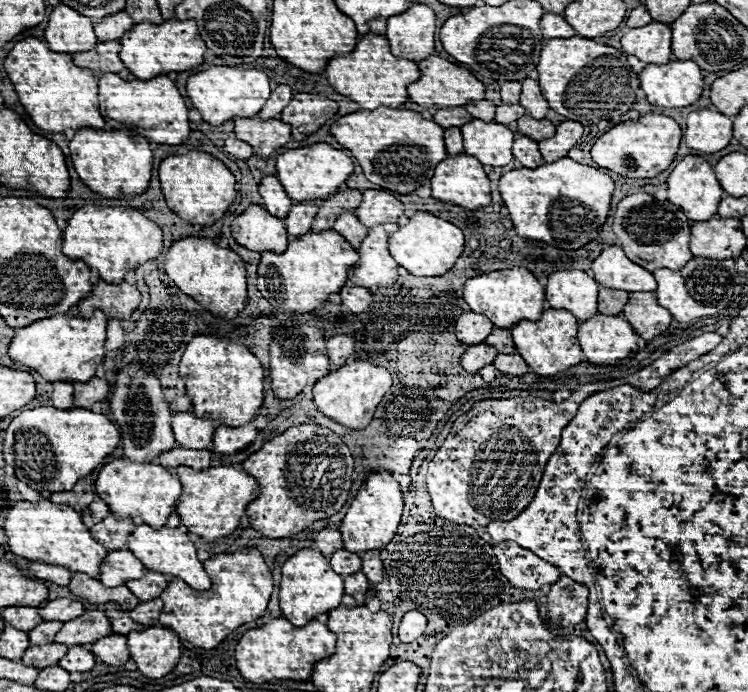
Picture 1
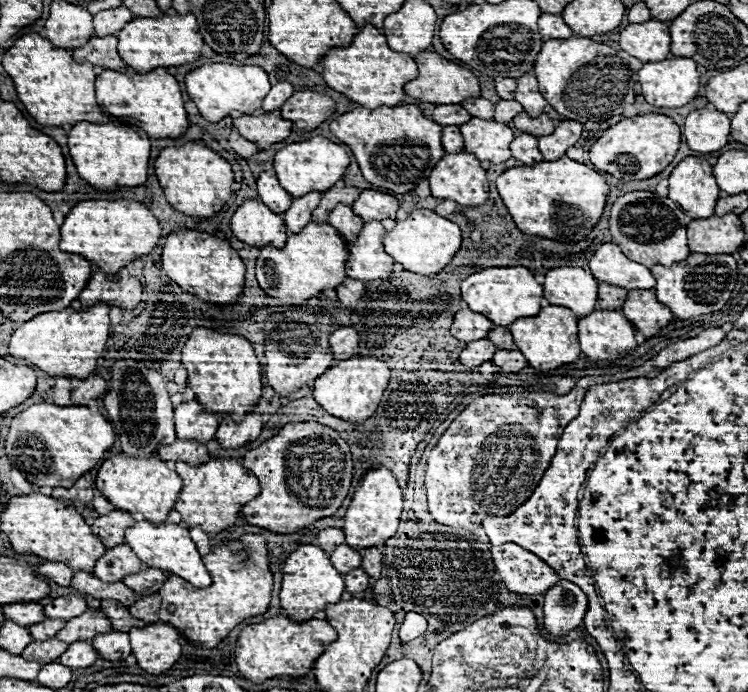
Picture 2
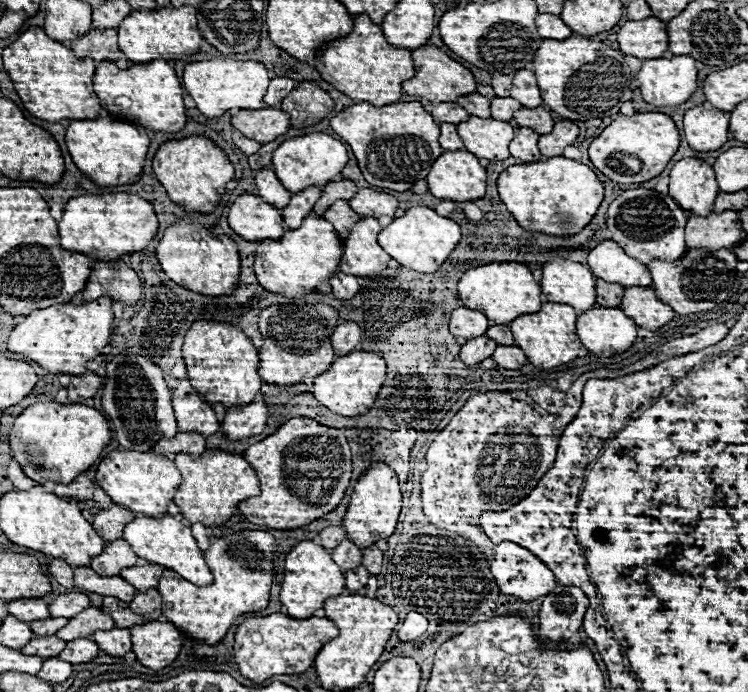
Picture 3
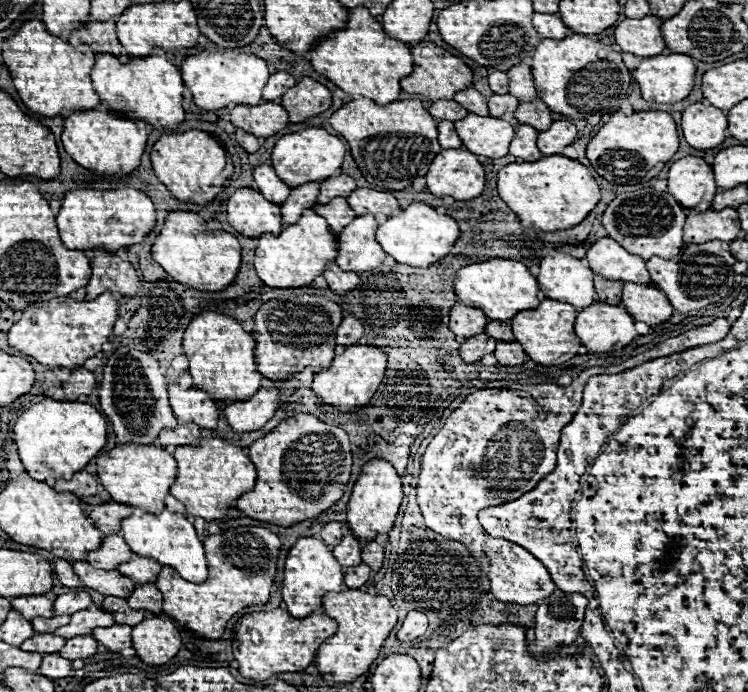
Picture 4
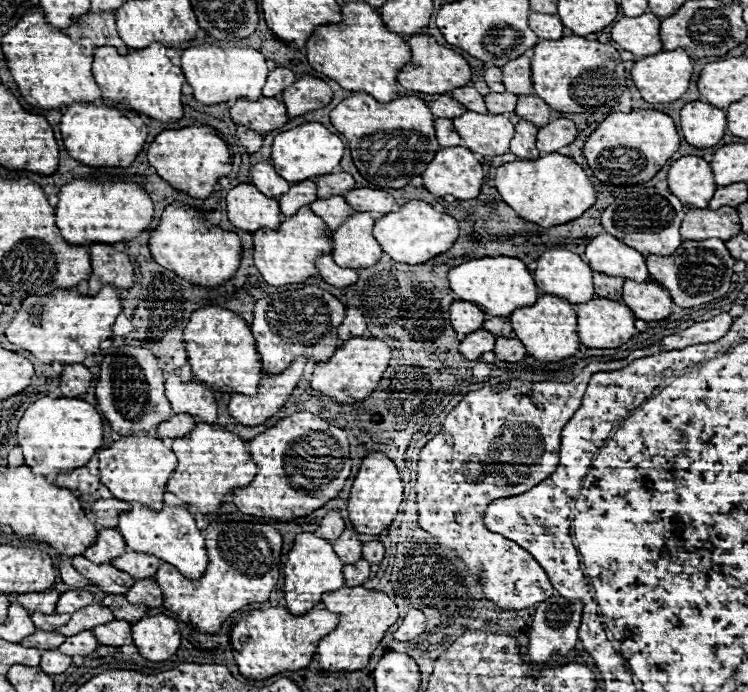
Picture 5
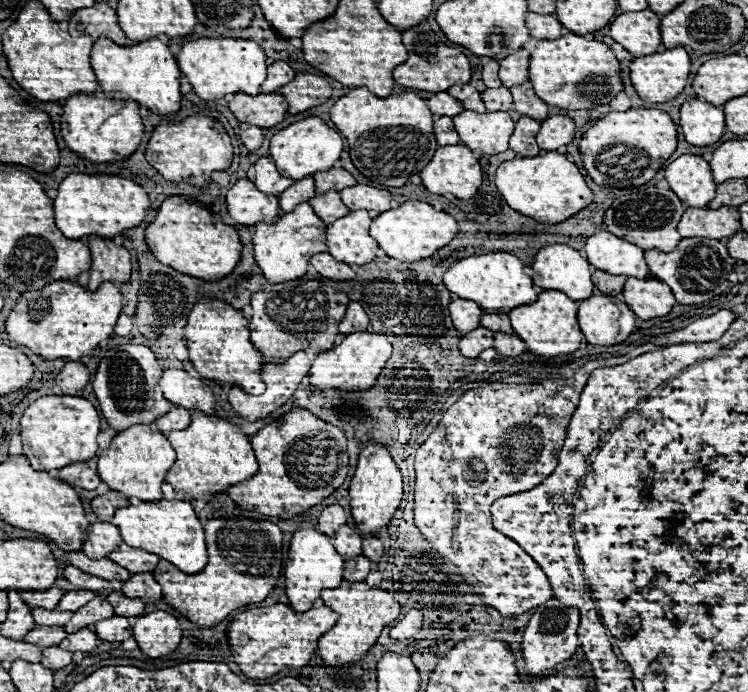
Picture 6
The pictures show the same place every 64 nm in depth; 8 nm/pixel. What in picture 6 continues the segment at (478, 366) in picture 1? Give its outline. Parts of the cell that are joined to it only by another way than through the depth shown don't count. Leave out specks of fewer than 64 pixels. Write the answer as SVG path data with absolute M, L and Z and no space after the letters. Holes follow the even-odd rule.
M474 328L472 332L468 332L460 338L458 348L466 358L478 358L478 354L482 350L492 348L492 342L494 342L494 332L490 332L486 328Z

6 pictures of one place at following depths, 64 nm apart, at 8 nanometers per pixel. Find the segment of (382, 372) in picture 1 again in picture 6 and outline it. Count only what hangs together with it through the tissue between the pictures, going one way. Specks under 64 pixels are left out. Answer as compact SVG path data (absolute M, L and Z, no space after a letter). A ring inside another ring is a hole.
M358 330L348 334L340 344L332 346L326 352L320 352L310 368L310 384L318 390L324 388L338 388L338 390L368 390L370 384L378 378L386 360L392 354L392 344L388 342L386 334Z

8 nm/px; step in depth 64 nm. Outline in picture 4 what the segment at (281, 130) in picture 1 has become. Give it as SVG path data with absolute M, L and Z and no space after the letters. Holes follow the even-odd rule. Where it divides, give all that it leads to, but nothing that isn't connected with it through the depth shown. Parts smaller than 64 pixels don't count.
M264 102L258 106L238 104L230 112L230 122L236 128L242 128L246 132L254 132L258 138L268 138L282 128L288 126L288 112L282 108L282 104L276 102Z

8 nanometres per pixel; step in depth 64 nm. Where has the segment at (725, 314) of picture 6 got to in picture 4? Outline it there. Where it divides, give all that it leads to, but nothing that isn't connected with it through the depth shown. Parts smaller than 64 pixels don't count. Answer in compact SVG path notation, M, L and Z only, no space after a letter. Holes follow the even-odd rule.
M716 318L710 324L696 326L676 338L668 338L656 348L636 354L622 364L586 368L570 386L536 384L536 396L526 394L526 390L510 388L482 388L468 394L466 400L446 418L444 428L432 438L421 457L416 498L426 528L448 540L462 542L466 550L470 550L478 568L486 572L490 592L496 600L520 606L544 600L556 590L546 568L518 544L486 534L478 524L478 512L498 504L500 500L516 500L518 496L530 492L542 476L548 476L550 470L554 470L560 430L580 408L582 388L590 376L624 372L626 368L634 368L658 356L668 356L670 352L714 344L722 340L728 330L728 318Z

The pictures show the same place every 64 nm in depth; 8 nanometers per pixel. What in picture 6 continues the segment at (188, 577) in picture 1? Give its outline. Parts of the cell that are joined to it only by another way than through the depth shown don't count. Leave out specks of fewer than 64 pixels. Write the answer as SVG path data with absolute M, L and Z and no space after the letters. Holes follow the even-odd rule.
M158 500L158 502L138 502L126 508L118 508L112 516L112 522L120 528L122 540L132 548L142 548L146 552L158 554L162 560L176 564L186 574L200 572L206 558L206 542L202 524L192 508L190 500Z

